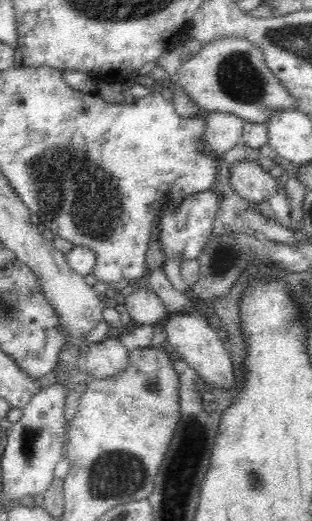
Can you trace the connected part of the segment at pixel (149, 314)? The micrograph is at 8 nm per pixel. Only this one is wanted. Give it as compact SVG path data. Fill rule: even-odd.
M147 286L137 288L126 297L125 306L131 321L140 326L164 322L169 316L164 303Z

